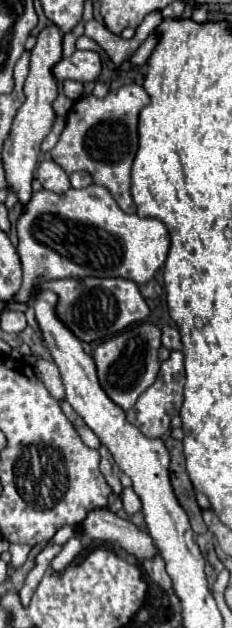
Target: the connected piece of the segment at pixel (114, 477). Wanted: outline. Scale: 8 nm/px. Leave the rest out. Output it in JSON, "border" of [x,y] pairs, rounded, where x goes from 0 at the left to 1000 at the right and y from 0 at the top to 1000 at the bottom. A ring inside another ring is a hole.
{"border":[[[453,709],[427,712],[427,721],[435,721],[435,753],[444,753],[444,760],[461,763],[470,775],[487,779],[487,785],[496,788],[522,788],[530,775],[522,775],[522,766],[513,766],[522,750],[513,750],[504,737],[487,734],[487,728],[478,728],[478,721],[470,721],[470,715]]]}

